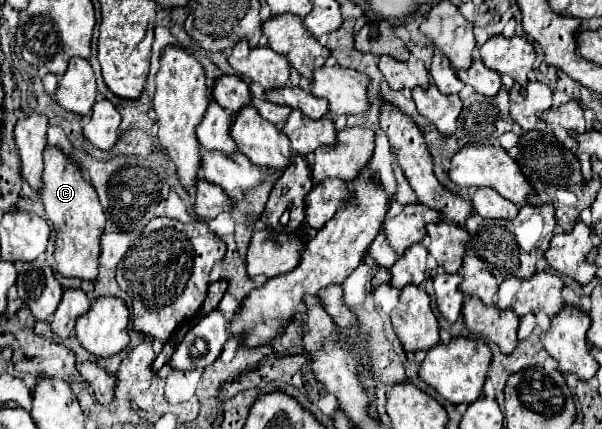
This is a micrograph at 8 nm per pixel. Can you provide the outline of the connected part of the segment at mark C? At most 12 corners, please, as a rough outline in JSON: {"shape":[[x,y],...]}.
{"shape":[[44,151],[40,199],[56,271],[98,279],[106,217],[62,151]]}

